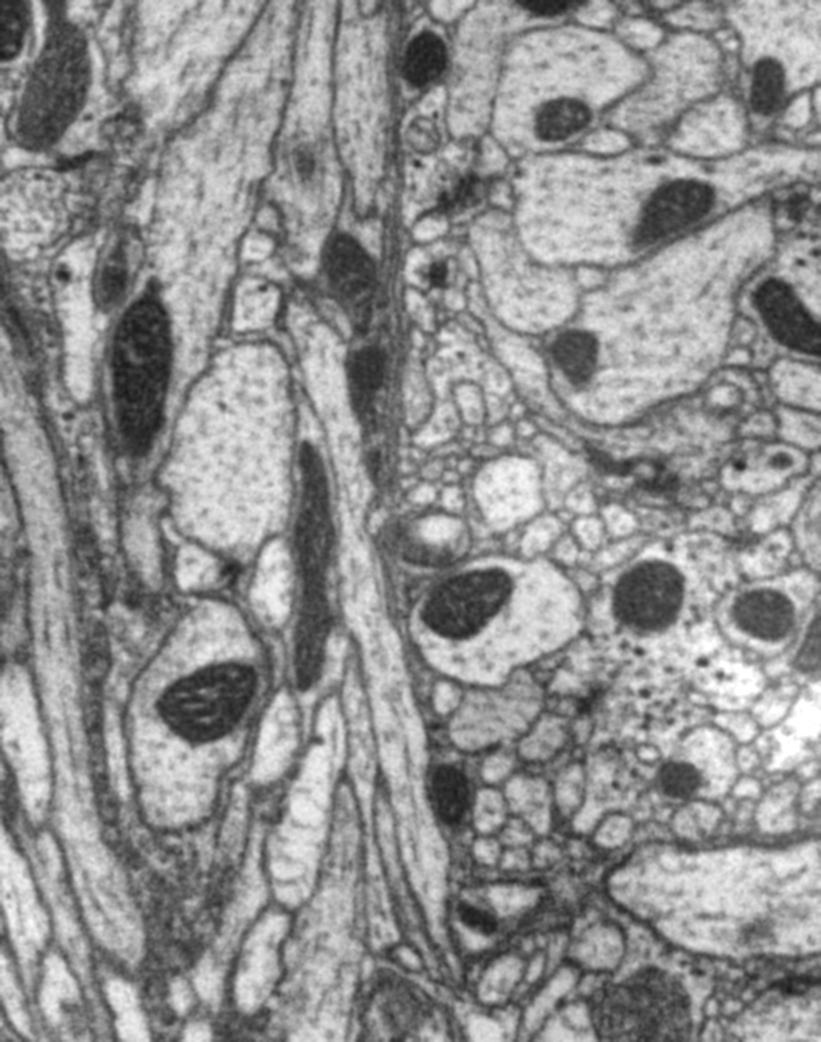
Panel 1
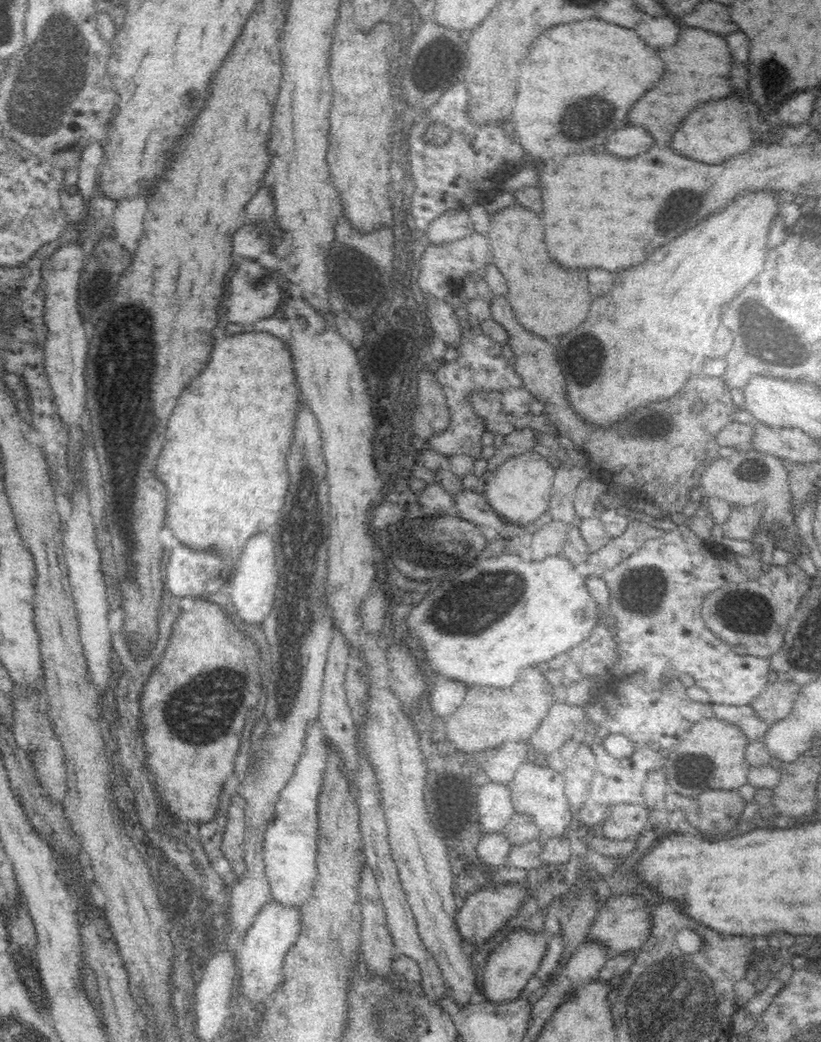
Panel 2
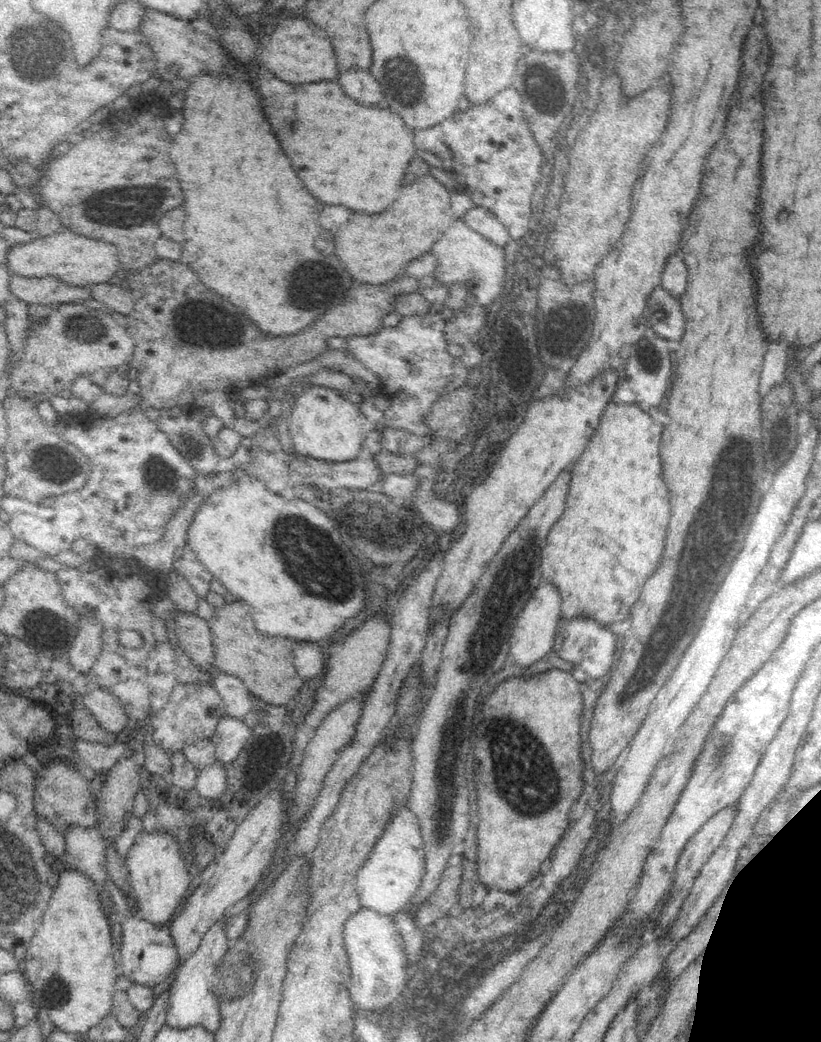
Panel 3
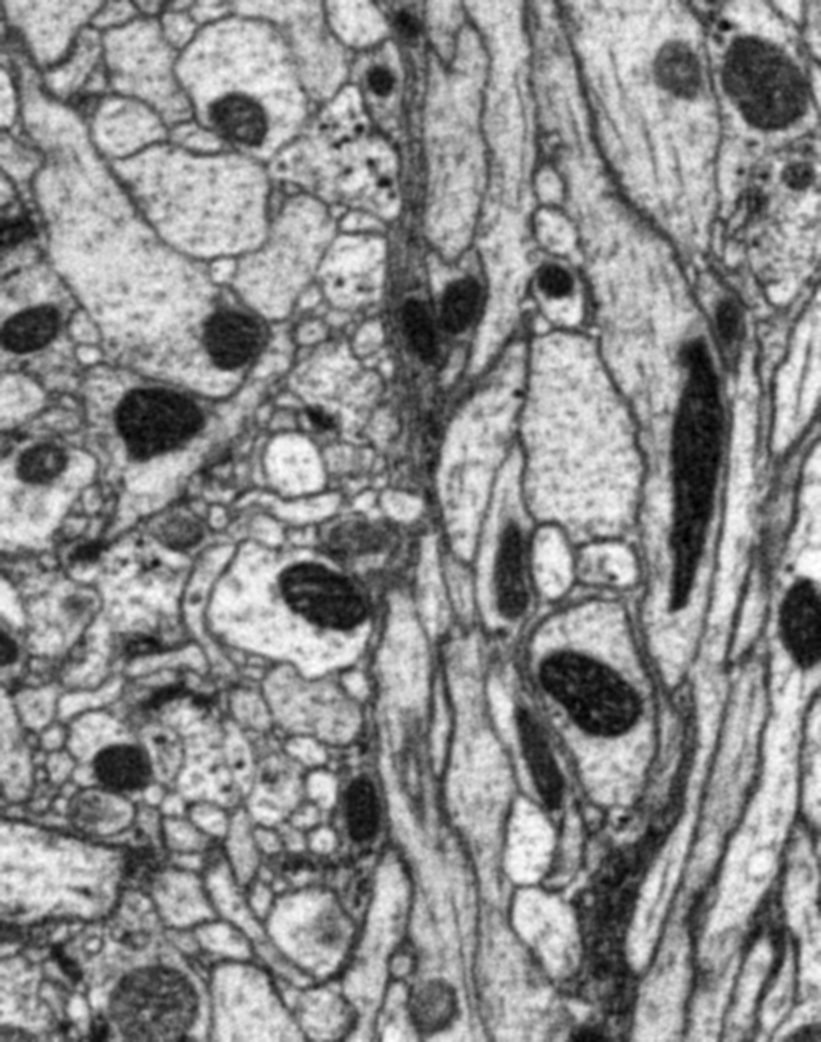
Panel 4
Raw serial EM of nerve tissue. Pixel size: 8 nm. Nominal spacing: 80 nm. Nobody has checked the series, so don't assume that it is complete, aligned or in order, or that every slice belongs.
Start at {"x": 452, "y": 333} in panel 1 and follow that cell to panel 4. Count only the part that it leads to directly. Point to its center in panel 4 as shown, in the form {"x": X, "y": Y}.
{"x": 342, "y": 394}

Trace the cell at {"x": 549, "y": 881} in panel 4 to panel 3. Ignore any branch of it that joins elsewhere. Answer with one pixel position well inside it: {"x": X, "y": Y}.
{"x": 441, "y": 902}

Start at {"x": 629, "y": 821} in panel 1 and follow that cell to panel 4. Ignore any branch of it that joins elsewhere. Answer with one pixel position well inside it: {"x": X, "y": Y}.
{"x": 214, "y": 821}

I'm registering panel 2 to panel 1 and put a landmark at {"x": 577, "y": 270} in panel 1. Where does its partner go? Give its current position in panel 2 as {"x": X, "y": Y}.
{"x": 590, "y": 278}

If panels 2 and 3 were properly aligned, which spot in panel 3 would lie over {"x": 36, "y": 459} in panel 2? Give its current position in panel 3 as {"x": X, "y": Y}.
{"x": 771, "y": 604}

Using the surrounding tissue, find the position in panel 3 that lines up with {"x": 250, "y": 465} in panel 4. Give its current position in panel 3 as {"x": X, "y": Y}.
{"x": 279, "y": 400}

